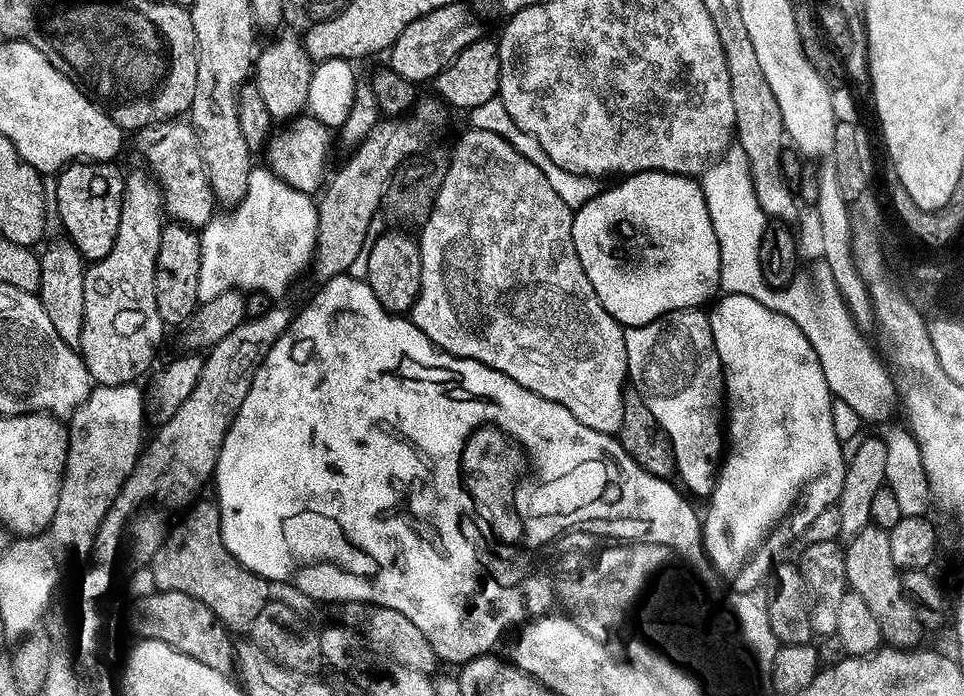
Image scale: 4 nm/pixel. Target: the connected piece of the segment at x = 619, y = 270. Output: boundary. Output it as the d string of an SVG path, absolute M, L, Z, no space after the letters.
M634 172L621 180L621 184L605 187L593 200L575 209L572 218L574 250L578 250L578 262L582 262L598 302L621 326L629 328L674 310L707 305L720 288L720 251L701 181L669 172Z

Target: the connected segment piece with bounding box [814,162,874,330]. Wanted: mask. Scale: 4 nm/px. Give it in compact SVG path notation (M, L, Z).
M824 162L818 168L820 178L819 187L815 189L817 200L814 203L816 216L820 219L820 248L824 251L824 260L828 263L830 278L836 283L836 288L840 292L841 298L846 302L850 314L856 319L856 323L861 329L868 330L873 327L874 313L872 311L872 299L868 293L868 288L856 268L856 263L852 257L852 229L854 220L848 217L850 202L842 194L842 186L838 186L838 174L836 167L830 162Z

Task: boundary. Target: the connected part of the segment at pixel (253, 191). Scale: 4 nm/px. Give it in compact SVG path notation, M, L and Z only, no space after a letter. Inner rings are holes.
M267 166L253 167L250 178L248 179L248 189L246 194L241 198L240 203L235 205L225 216L221 214L213 215L212 220L200 232L200 249L202 250L202 266L198 270L198 298L201 302L210 298L218 298L218 294L222 294L231 288L247 290L248 292L265 292L267 296L279 298L292 283L295 282L296 276L300 276L304 271L309 271L310 265L313 263L316 254L316 235L318 234L318 214L316 213L317 201L313 199L309 193L294 190L284 180L278 179L272 169Z

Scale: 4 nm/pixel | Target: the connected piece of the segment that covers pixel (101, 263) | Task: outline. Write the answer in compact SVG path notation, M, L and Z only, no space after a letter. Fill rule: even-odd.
M144 170L127 173L122 198L122 214L118 218L118 234L114 238L114 246L110 254L106 254L106 258L89 263L84 270L82 286L84 317L78 351L85 362L86 370L99 387L136 384L139 376L151 366L152 359L156 356L156 347L159 346L160 339L166 331L165 322L158 314L156 297L158 242L162 238L162 230L166 223L165 216L160 189L155 179Z

